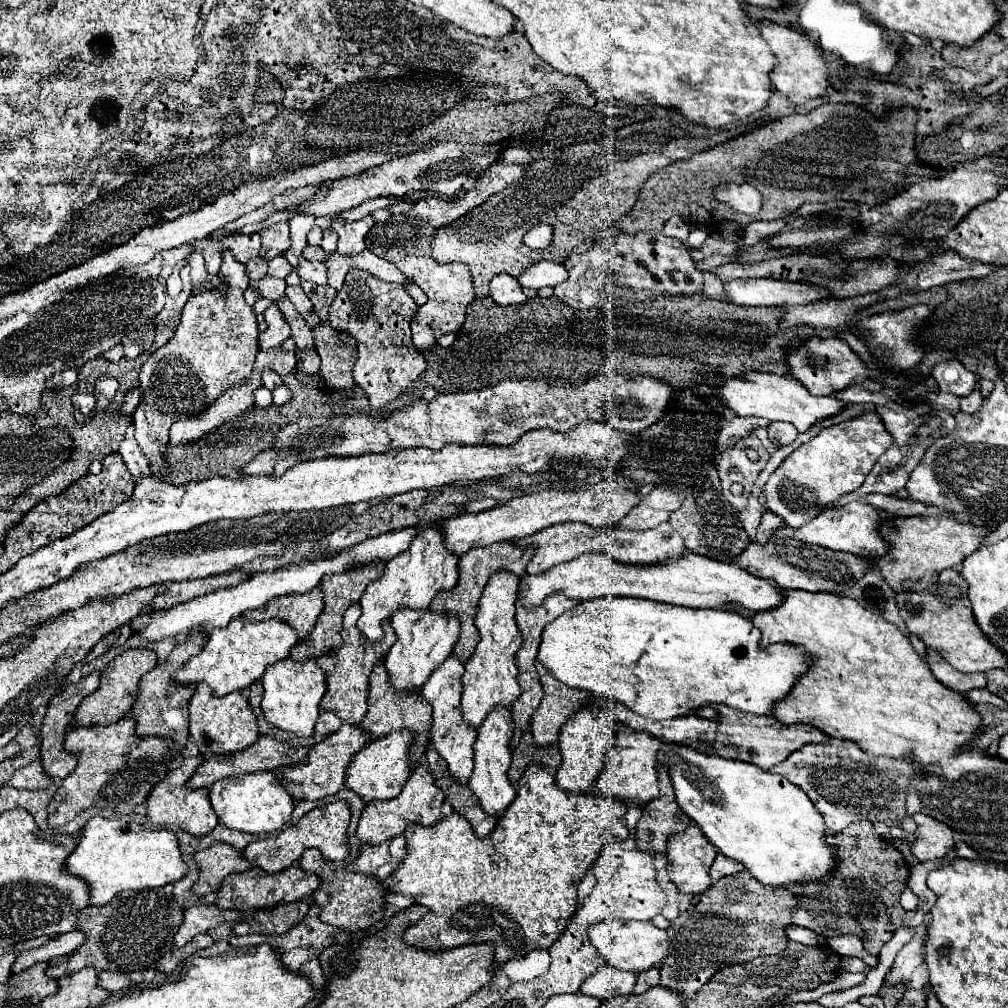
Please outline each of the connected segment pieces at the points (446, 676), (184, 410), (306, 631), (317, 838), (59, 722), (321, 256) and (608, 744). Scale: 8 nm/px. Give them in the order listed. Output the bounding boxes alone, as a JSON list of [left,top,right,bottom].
[[420,655,476,785],[132,251,259,477],[244,589,324,643],[242,801,350,873],[40,671,100,779],[302,245,329,261],[556,707,617,793]]

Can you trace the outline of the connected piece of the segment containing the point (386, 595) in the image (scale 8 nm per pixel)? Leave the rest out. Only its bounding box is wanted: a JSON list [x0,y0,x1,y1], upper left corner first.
[356,525,458,643]

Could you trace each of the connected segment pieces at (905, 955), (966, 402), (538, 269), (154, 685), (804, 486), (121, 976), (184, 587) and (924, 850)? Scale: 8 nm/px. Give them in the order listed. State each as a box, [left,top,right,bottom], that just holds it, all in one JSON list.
[[884,923,926,985],[960,383,982,413],[518,261,568,289],[128,635,208,753],[764,411,892,527],[98,971,130,993],[146,573,248,611],[912,813,954,861]]

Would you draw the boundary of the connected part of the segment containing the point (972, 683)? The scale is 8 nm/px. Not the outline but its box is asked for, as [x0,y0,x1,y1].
[926,649,986,693]

